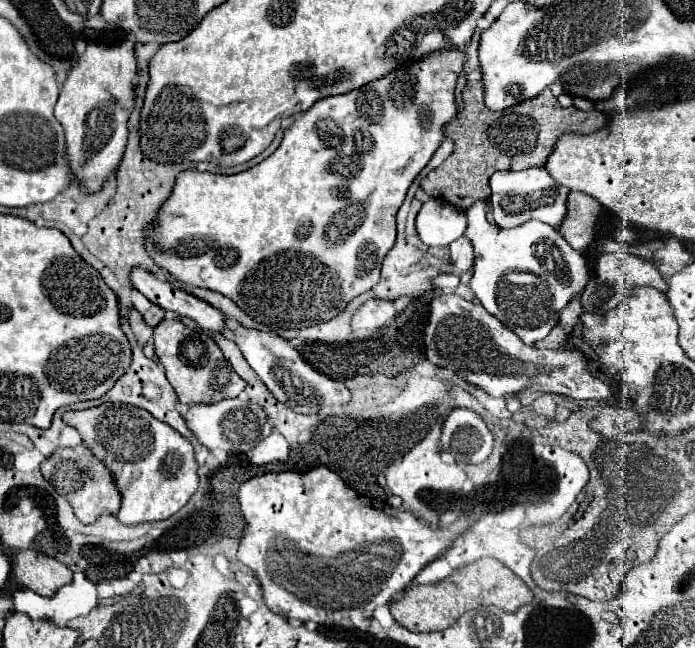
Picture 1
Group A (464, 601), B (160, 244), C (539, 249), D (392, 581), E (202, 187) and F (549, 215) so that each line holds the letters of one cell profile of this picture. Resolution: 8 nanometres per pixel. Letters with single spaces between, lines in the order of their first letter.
A
B E
C
D
F

